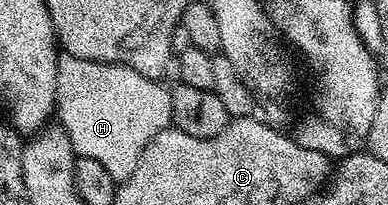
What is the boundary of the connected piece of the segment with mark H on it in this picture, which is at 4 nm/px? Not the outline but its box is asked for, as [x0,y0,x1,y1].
[55,52,171,182]

